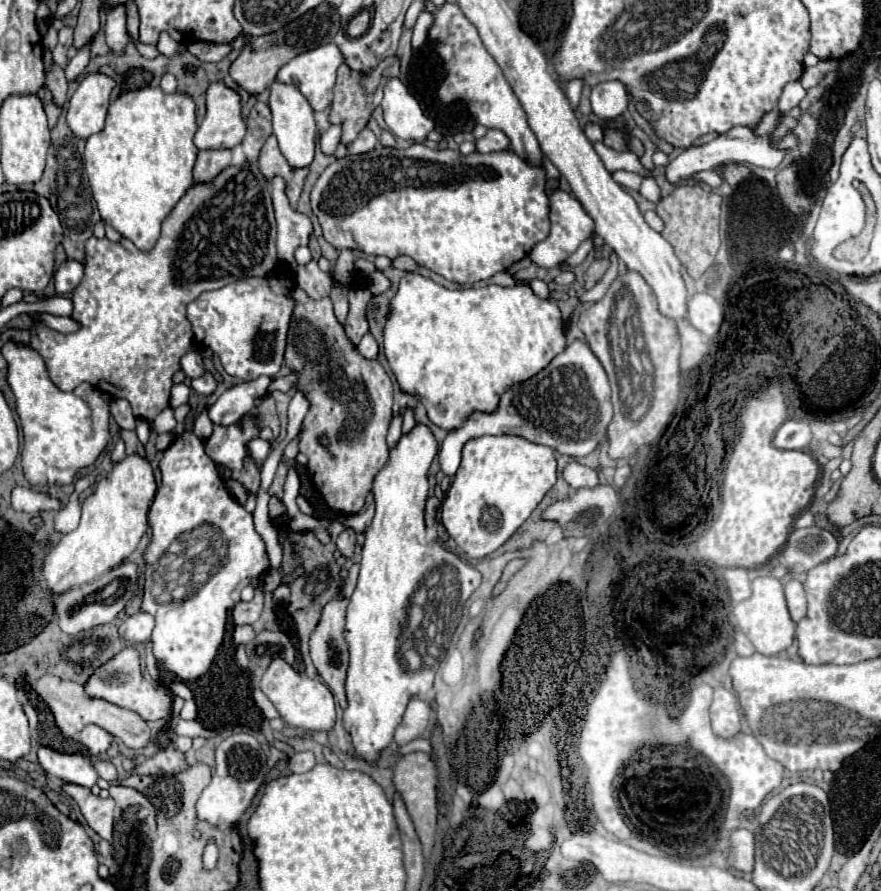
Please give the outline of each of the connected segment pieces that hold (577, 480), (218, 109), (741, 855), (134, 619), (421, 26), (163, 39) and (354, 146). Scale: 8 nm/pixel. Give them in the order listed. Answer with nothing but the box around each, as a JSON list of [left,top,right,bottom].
[[564,463,598,489],[194,81,246,149],[730,829,754,873],[120,611,154,643],[412,13,432,51],[158,33,186,57],[348,127,378,155]]

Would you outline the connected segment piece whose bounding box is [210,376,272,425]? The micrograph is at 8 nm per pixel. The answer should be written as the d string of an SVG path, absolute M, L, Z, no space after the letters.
M260 376L252 383L236 383L230 389L226 389L218 401L210 407L210 419L212 423L220 425L232 425L236 423L244 413L254 411L262 405L262 401L270 395L271 378Z

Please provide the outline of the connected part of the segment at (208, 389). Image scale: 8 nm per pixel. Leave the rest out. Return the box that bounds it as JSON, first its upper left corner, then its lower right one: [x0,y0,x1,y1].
[194,371,216,395]

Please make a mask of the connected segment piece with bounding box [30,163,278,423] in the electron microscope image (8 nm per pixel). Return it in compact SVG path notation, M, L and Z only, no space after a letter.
M258 163L226 167L212 183L196 183L186 191L162 223L162 237L152 251L138 251L128 239L118 243L98 237L88 239L84 279L72 295L72 317L80 321L82 329L62 335L42 323L34 323L36 331L30 345L50 365L50 379L58 389L72 391L80 383L90 383L114 399L128 399L134 415L150 423L168 407L172 375L180 369L180 357L196 351L192 325L186 317L188 303L196 301L204 291L220 289L238 279L270 275L276 267L276 219L268 181L260 175Z

